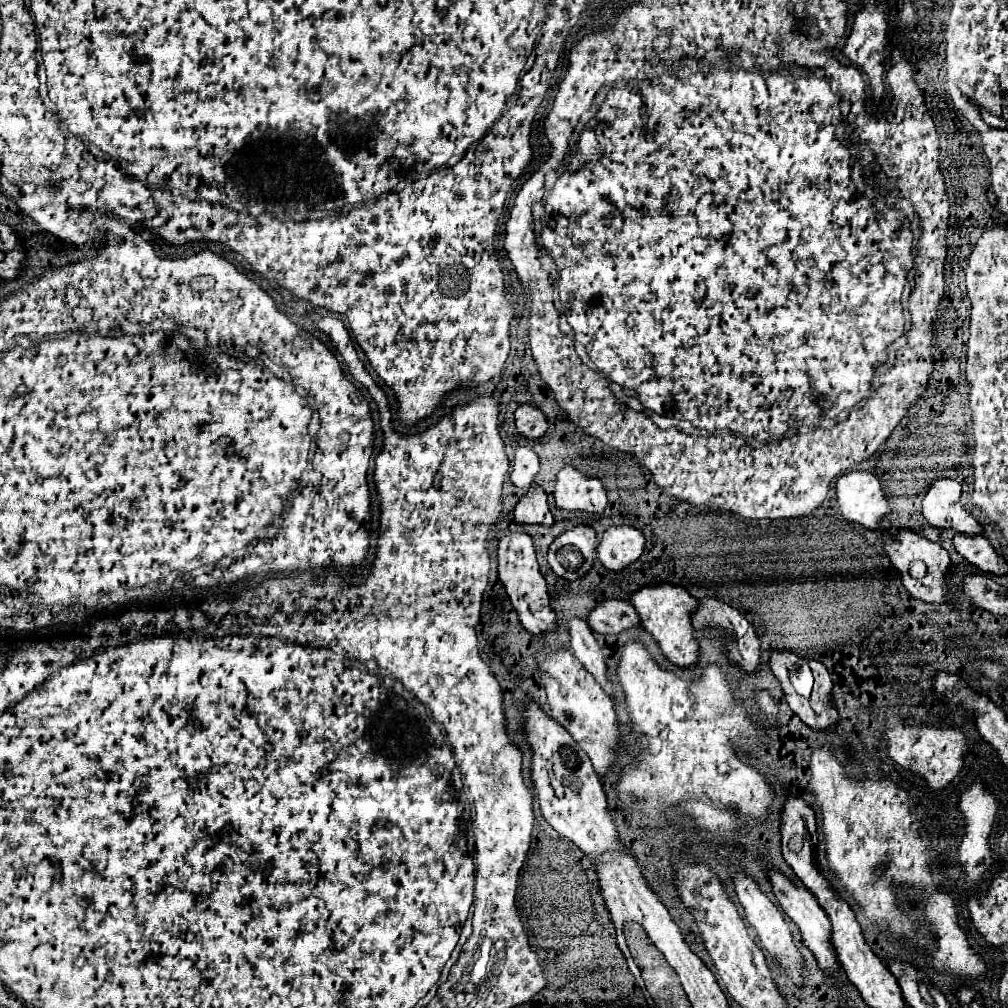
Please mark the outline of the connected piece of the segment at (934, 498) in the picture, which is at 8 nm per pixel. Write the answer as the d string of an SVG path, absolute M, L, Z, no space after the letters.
M938 479L924 497L922 513L934 527L954 529L964 535L982 535L982 525L962 507L960 483L954 479Z

